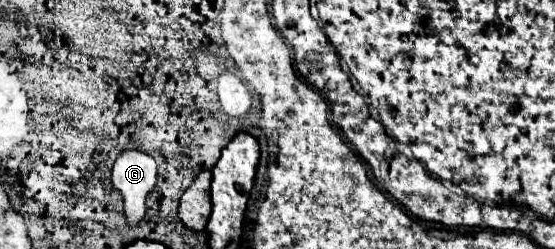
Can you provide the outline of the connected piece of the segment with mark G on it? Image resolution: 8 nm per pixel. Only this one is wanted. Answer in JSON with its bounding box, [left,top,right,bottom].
[112,149,156,227]

